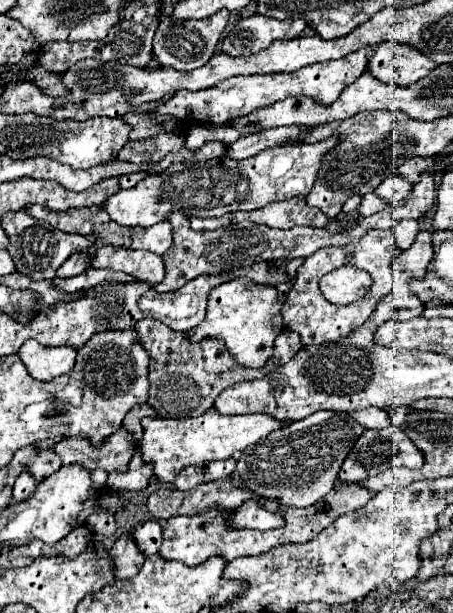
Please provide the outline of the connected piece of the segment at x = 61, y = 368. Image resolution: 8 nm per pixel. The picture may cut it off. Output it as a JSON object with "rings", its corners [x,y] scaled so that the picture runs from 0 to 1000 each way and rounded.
{"rings":[[[57,555],[40,577],[62,600],[62,610],[93,623],[155,607],[168,591],[168,571],[159,564],[102,568],[79,555]]]}

